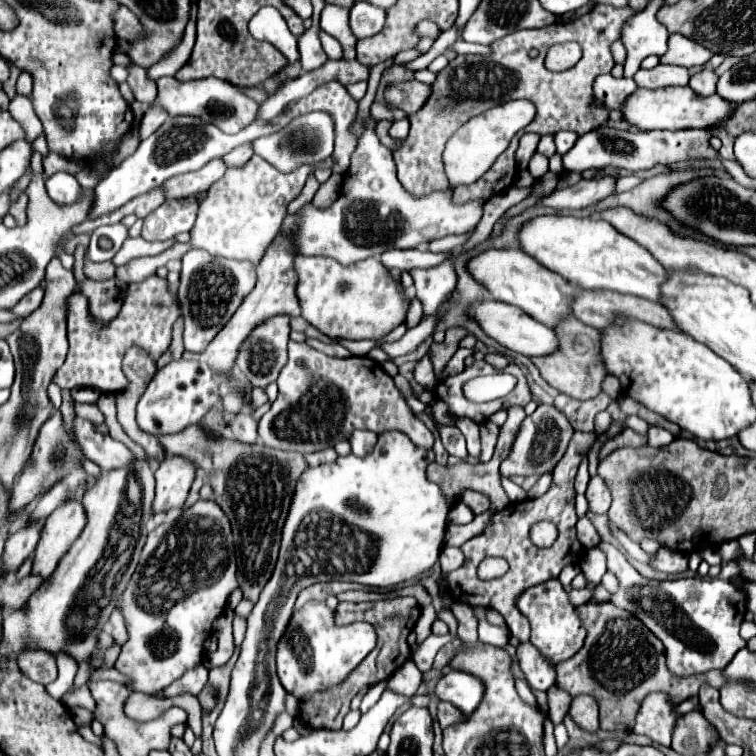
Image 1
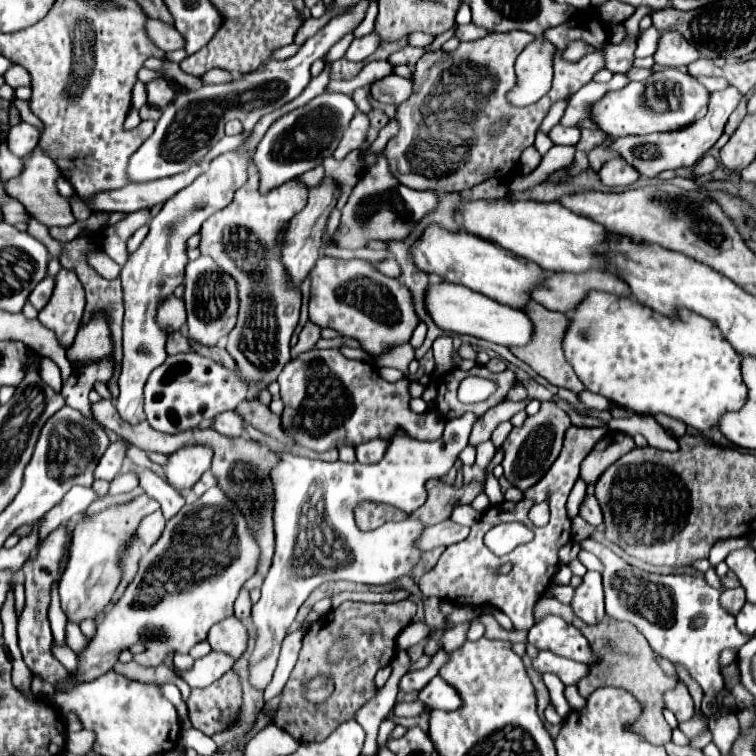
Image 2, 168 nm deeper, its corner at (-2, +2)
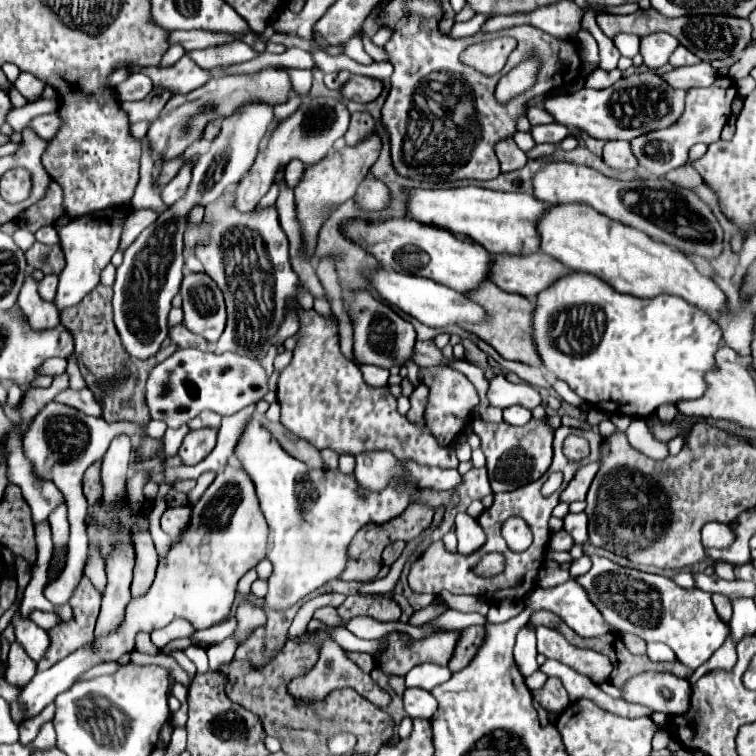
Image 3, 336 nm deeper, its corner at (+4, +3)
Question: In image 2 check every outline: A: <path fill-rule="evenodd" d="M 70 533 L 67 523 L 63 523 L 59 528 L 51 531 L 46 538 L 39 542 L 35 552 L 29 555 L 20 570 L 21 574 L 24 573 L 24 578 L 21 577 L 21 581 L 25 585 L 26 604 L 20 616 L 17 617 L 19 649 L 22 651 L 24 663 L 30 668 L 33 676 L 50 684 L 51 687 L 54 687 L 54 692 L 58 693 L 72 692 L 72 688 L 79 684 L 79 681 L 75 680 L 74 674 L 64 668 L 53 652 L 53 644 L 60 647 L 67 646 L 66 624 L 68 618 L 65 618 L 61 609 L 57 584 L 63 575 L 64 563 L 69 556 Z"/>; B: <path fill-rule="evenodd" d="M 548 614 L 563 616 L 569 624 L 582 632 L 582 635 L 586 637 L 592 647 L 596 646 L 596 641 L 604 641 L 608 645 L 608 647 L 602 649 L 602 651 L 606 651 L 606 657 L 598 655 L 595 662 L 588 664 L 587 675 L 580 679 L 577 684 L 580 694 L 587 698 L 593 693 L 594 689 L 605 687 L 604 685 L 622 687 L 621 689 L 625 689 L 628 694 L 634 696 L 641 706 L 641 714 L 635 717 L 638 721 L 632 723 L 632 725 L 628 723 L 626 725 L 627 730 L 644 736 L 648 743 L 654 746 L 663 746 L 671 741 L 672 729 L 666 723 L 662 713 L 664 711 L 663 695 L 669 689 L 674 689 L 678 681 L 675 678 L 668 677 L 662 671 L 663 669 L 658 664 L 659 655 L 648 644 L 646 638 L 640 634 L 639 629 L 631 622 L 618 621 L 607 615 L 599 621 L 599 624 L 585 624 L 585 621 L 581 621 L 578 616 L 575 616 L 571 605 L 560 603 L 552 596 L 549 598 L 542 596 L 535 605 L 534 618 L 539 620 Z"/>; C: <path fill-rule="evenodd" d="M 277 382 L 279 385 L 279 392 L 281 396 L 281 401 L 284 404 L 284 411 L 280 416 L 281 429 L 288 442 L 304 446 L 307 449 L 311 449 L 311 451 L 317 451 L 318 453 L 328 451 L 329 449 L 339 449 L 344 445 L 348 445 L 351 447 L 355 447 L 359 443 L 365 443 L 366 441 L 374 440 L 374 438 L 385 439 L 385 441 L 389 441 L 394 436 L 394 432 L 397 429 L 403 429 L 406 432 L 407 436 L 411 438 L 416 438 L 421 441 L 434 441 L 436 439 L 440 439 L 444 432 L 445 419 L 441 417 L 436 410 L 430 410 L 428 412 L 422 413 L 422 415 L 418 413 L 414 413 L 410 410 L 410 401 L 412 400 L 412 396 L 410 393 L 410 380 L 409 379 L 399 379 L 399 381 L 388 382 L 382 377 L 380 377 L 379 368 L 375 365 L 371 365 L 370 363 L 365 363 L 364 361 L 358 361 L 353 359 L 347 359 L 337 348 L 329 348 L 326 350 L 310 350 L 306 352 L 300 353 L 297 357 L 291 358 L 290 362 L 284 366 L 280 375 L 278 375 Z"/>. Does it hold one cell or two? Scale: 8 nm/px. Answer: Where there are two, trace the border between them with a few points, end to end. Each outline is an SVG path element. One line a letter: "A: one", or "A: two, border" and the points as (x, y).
A: two, border (56, 584), (51, 588), (47, 613), (53, 643)
B: one
C: one

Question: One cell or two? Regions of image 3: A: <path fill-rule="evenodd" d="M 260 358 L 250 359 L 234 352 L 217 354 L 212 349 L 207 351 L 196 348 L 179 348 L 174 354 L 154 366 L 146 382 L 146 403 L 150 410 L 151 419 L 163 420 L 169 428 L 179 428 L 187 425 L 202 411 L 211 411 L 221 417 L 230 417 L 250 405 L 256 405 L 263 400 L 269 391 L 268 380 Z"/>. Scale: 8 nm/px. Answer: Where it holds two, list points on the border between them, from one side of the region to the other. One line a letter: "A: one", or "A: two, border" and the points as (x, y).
A: one

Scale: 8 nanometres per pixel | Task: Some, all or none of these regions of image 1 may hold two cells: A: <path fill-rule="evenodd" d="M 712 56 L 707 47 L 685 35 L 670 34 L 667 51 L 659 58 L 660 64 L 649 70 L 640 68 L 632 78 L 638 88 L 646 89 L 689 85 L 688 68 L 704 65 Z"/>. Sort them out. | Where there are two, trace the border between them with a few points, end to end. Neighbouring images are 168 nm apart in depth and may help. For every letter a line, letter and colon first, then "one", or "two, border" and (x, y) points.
A: two, border (660, 63), (674, 65), (687, 68)

